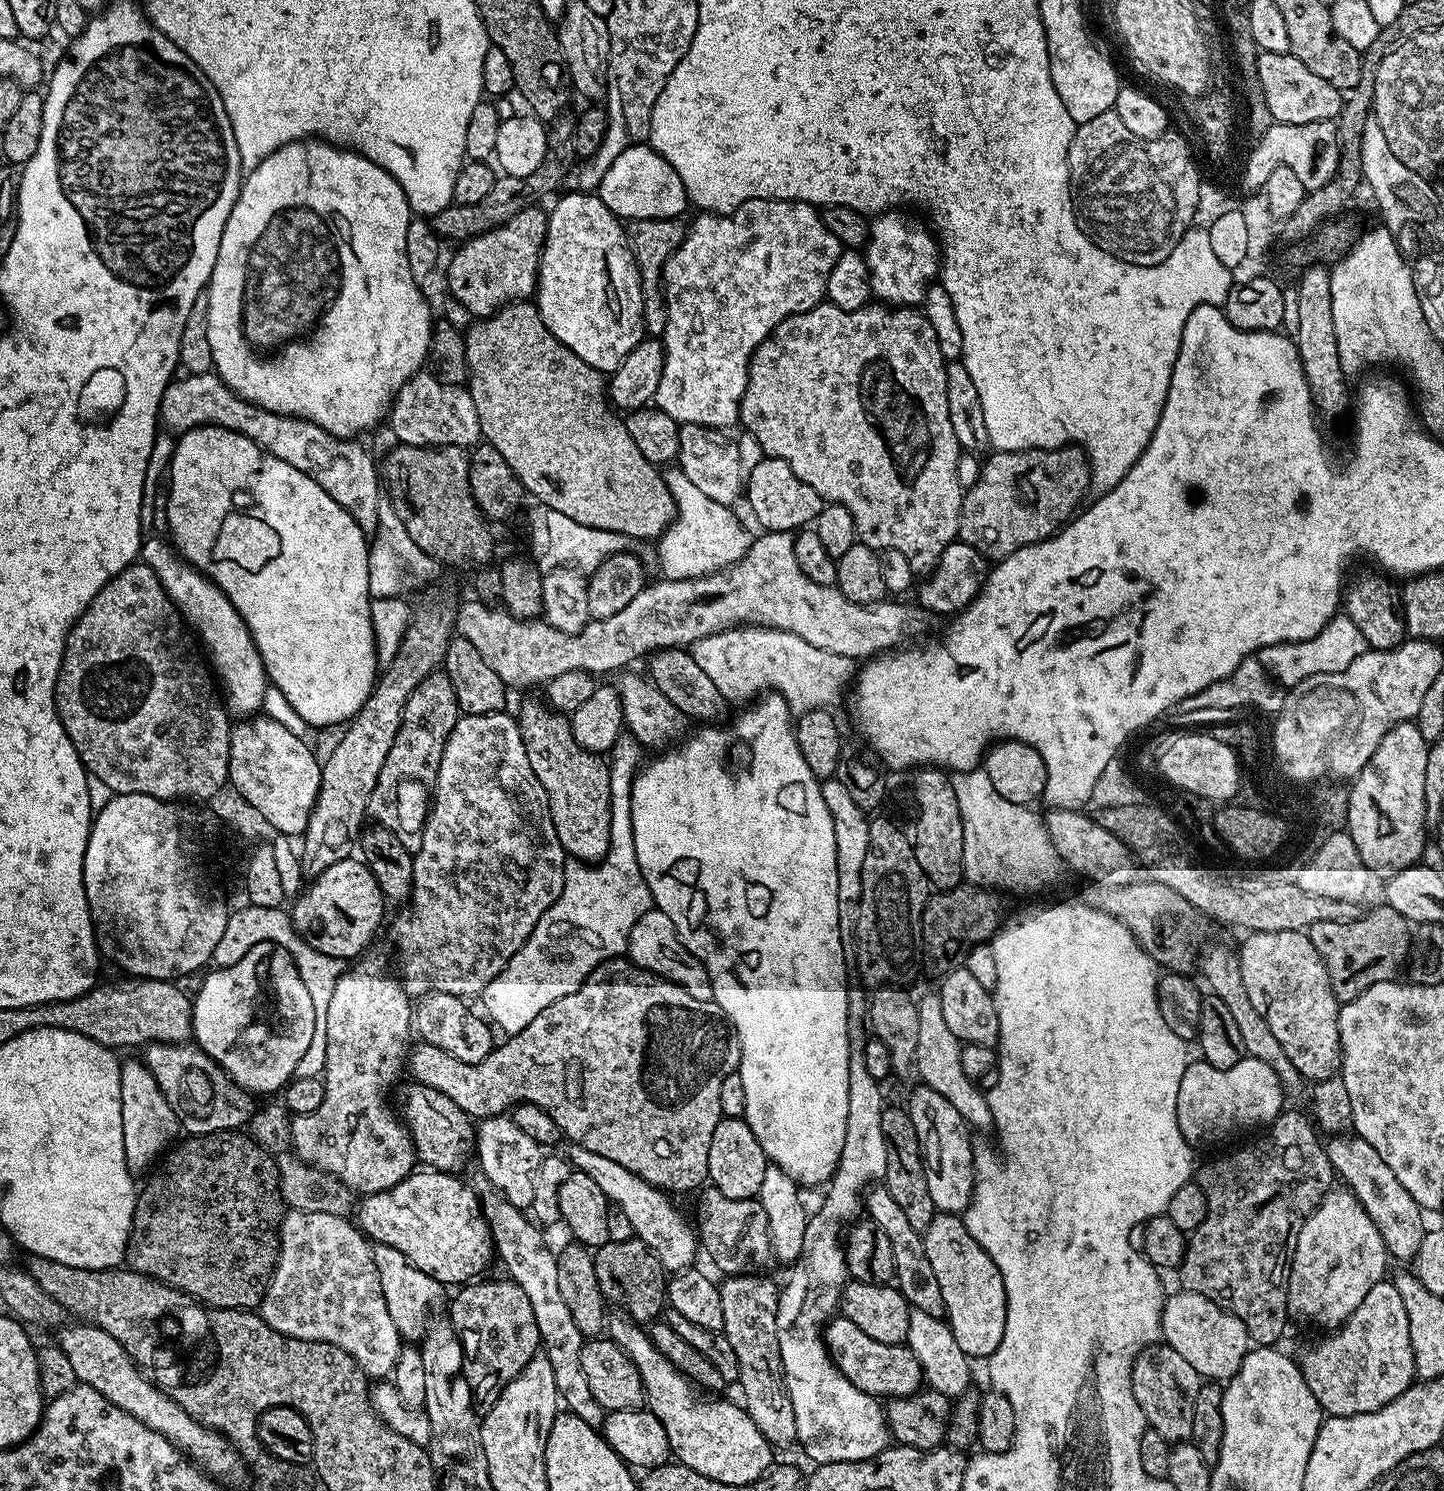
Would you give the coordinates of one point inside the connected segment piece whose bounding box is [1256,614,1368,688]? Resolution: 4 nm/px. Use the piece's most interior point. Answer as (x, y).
(1333, 649)

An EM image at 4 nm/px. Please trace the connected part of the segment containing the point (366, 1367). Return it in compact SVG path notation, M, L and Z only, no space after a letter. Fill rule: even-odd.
M285 1211L278 1229L276 1269L268 1281L268 1291L260 1302L258 1315L284 1336L317 1340L319 1344L340 1348L352 1357L355 1367L369 1377L391 1377L398 1362L402 1337L390 1319L390 1310L386 1310L386 1298L382 1294L372 1250L373 1245L351 1219L334 1214Z

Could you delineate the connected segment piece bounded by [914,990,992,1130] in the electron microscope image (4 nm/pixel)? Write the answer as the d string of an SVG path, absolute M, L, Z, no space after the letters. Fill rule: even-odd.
M932 990L918 1000L918 1050L914 1061L914 1072L917 1072L919 1083L930 1086L930 1090L938 1090L958 1114L962 1114L965 1124L973 1129L992 1128L992 1115L987 1095L966 1078L966 1070L962 1070L961 1043L954 1038L954 1033L946 1026L942 1015L942 1002L939 991Z

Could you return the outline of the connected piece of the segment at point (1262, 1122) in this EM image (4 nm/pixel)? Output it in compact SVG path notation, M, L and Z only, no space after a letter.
M1245 1055L1244 1060L1238 1062L1238 1066L1230 1066L1230 1070L1218 1070L1204 1059L1196 1058L1189 1063L1186 1074L1182 1074L1182 1086L1178 1086L1178 1126L1193 1146L1212 1144L1215 1140L1224 1140L1235 1132L1248 1132L1251 1128L1264 1130L1285 1111L1284 1096L1286 1090L1280 1085L1276 1072L1257 1056Z

